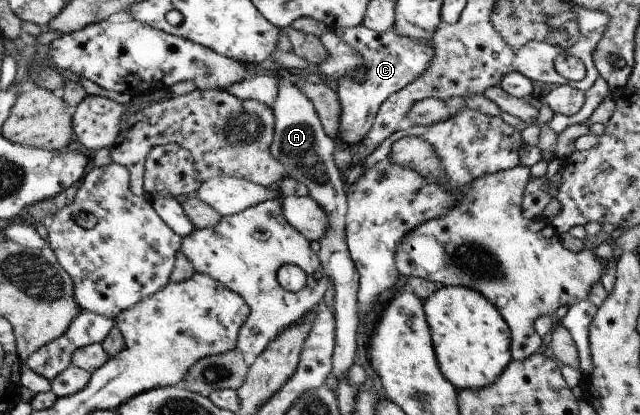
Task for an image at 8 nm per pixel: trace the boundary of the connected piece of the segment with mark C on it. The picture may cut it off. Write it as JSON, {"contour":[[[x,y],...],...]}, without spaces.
{"contour":[[[363,24],[337,29],[334,32],[355,51],[359,51],[365,61],[363,63],[363,81],[355,81],[353,77],[341,77],[339,81],[333,83],[341,104],[337,137],[341,140],[342,145],[351,147],[369,135],[375,117],[385,99],[399,89],[403,89],[413,79],[421,77],[421,73],[425,73],[425,69],[431,63],[434,44],[417,43],[395,31],[379,33]]]}

